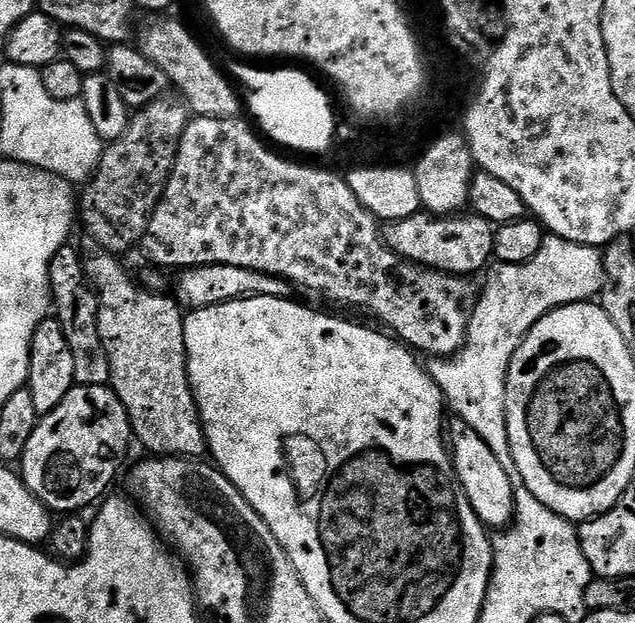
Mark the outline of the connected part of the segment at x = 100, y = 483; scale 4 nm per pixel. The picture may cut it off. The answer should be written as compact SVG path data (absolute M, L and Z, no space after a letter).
M81 384L61 398L57 410L40 419L17 468L25 487L52 513L79 514L90 504L98 505L112 491L111 483L131 444L133 448L129 414L115 389L106 384Z

